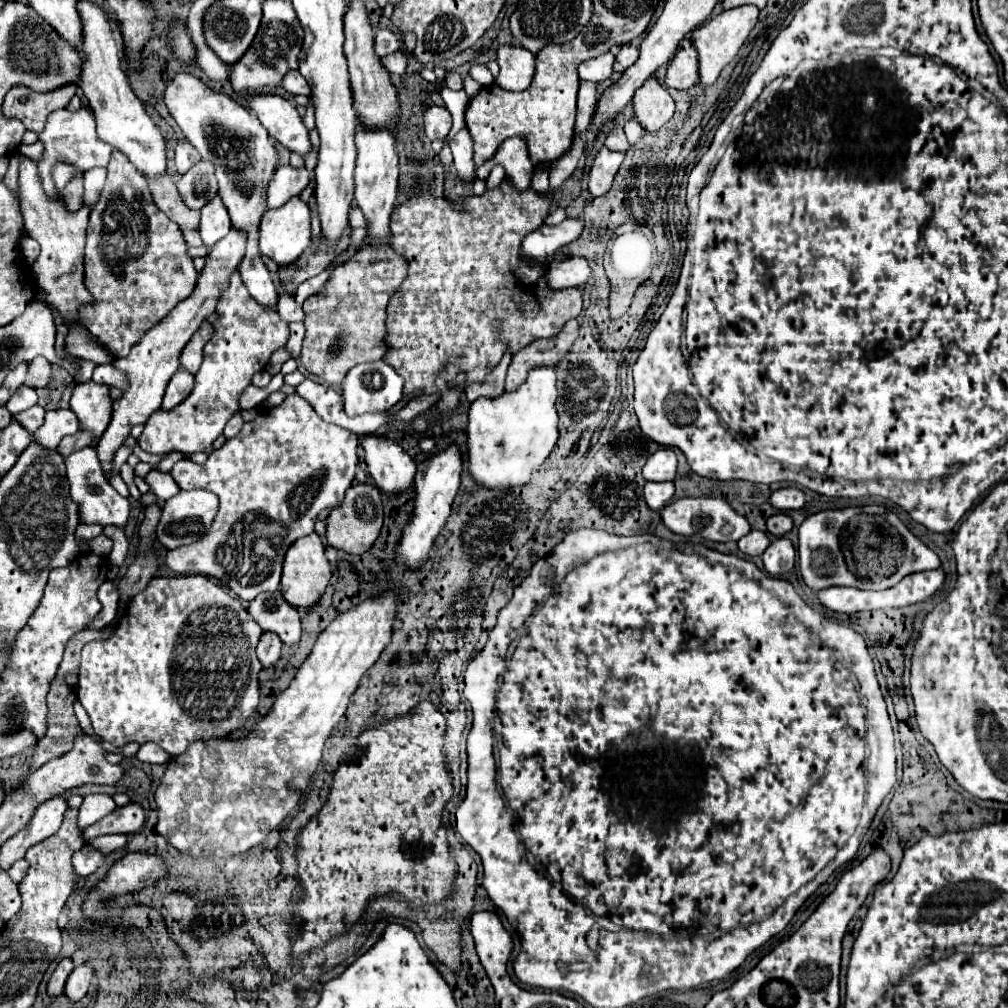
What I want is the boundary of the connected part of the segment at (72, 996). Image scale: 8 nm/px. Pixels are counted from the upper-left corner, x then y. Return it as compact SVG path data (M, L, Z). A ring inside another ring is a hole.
M79 965L73 969L73 973L69 975L67 983L65 983L65 997L69 1001L81 1001L85 995L87 995L87 989L89 989L89 983L91 983L91 977L93 977L93 967L89 965Z

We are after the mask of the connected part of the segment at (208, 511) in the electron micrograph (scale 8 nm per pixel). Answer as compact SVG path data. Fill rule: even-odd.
M205 489L179 491L175 497L165 501L165 505L163 505L163 515L161 515L159 525L157 525L159 543L167 549L195 543L197 539L201 539L209 531L217 511L219 511L219 499L211 491L205 491Z

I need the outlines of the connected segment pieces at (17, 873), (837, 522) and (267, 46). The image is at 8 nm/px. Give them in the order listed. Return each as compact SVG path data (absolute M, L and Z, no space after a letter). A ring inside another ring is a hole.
M25 859L13 863L11 869L9 869L9 875L11 875L11 879L13 879L15 883L21 883L21 879L25 877L25 873L27 873L27 861L25 861Z
M879 505L827 509L809 515L799 527L797 553L801 576L813 591L827 587L889 589L905 575L941 567L939 557L895 513Z
M265 1L263 19L251 47L237 63L229 67L229 81L233 85L233 91L247 93L247 91L263 91L279 87L283 77L291 69L297 69L301 49L303 49L303 29L299 25L299 19L295 17L293 5L289 1Z

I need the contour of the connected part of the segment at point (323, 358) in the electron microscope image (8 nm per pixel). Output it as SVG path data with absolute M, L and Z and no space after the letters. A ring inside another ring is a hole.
M361 247L351 261L335 267L319 293L303 303L305 339L299 359L309 373L331 387L343 381L347 369L377 361L387 351L383 345L387 305L403 283L407 265L391 247L379 249L381 253L373 251L375 249Z

